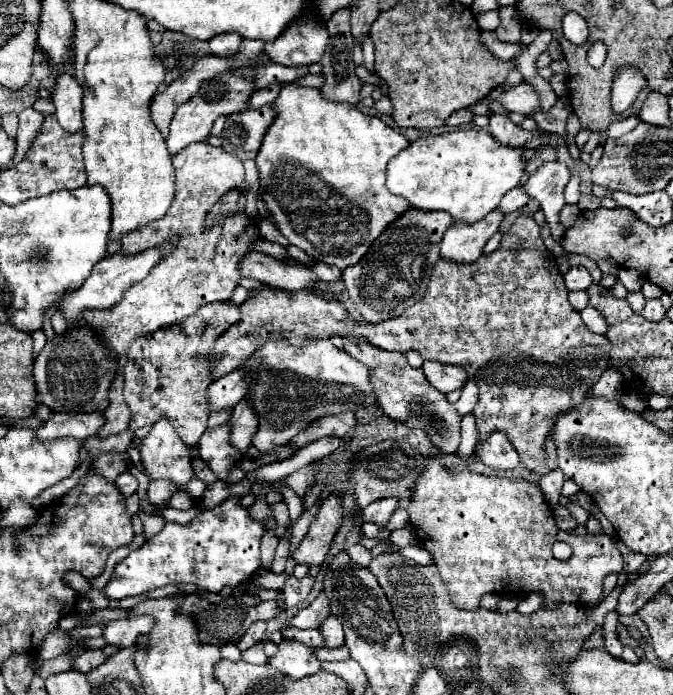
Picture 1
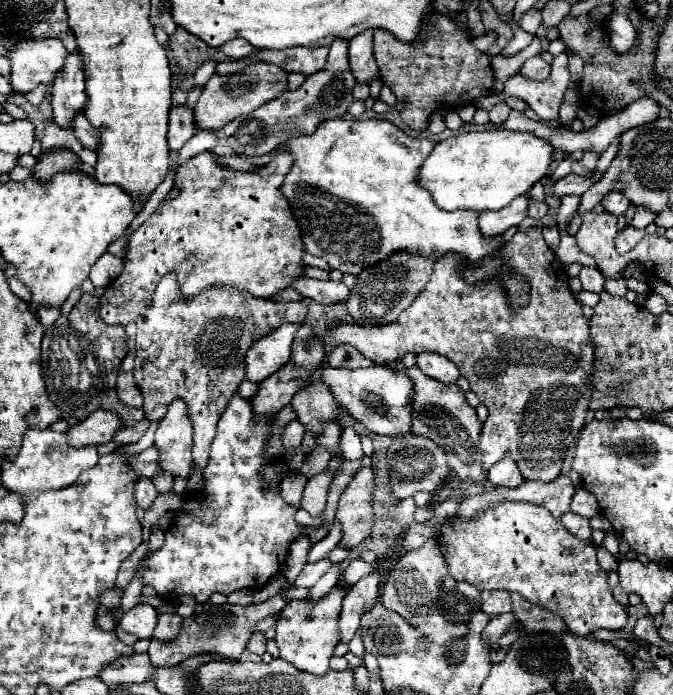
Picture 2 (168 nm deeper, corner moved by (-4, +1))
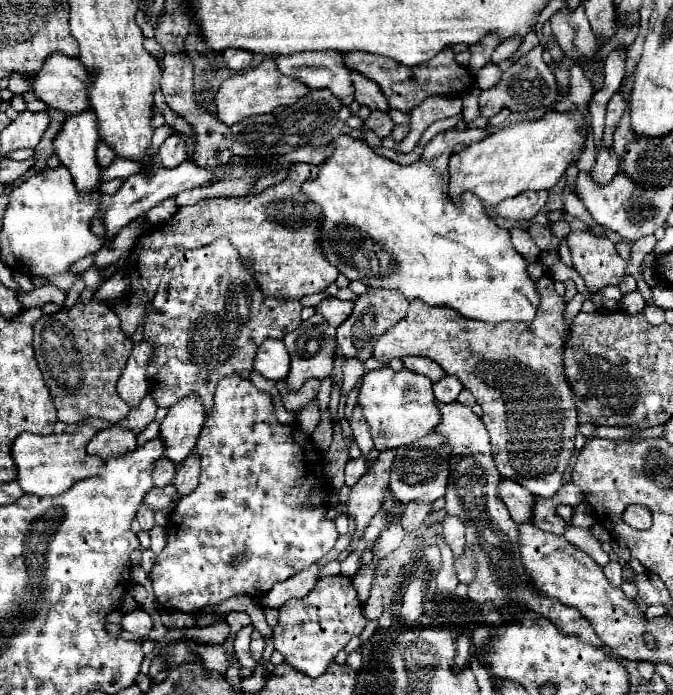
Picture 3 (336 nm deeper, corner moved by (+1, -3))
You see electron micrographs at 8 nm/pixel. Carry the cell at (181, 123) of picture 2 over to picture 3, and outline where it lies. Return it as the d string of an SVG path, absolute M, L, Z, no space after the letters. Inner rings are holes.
M169 136L159 148L159 158L165 168L179 166L185 160L185 142L179 136Z

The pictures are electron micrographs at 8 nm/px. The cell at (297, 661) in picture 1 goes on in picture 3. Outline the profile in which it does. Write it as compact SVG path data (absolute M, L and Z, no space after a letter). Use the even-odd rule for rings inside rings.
M325 576L317 582L313 592L305 598L293 598L279 608L279 622L275 626L275 650L285 656L285 662L301 670L309 678L321 676L333 662L335 654L345 644L363 632L367 624L363 604L357 598L351 578Z

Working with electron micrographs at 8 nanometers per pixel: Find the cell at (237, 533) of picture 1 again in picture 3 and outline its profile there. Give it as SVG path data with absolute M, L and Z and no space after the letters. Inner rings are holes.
M231 374L231 376L225 376L219 380L219 384L215 388L215 406L213 406L211 416L205 420L205 426L203 426L201 436L199 436L197 446L195 446L195 454L201 460L199 486L189 496L185 496L183 500L177 502L177 506L175 506L175 510L167 522L167 546L163 548L161 554L157 554L157 562L149 572L157 602L165 610L179 610L179 612L193 614L195 610L201 610L209 604L219 604L231 596L241 596L241 594L251 596L251 598L265 596L273 588L275 582L283 582L283 580L291 578L293 574L301 572L303 568L309 568L313 562L319 562L319 558L323 558L335 546L339 534L335 530L335 522L327 520L329 490L331 488L323 478L321 456L319 454L315 456L315 448L313 448L309 436L299 428L299 424L281 424L275 418L273 398L267 392L257 390L251 380L245 380L239 374Z

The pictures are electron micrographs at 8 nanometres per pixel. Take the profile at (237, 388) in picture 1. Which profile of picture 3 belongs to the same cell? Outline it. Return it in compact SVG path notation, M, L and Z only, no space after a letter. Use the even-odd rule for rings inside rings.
M265 340L253 368L269 380L285 380L289 374L289 352L281 340Z

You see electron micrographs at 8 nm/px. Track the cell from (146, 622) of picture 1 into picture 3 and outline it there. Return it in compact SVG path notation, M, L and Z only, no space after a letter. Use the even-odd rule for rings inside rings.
M141 608L125 614L121 624L123 624L123 628L125 628L127 632L133 632L133 634L137 634L137 636L147 636L147 634L153 630L153 620L151 620L151 616L149 616L145 610L141 610Z

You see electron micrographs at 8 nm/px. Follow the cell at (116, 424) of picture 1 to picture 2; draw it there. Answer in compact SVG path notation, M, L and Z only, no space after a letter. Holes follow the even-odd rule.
M128 352L126 358L122 360L118 382L116 382L116 392L118 398L130 406L130 408L140 408L142 406L142 394L138 394L138 388L134 386L132 380L132 370L134 370L134 352Z

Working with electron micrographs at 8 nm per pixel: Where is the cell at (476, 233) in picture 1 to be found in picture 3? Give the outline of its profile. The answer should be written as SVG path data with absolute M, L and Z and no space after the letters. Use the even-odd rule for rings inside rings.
M537 190L537 192L525 192L519 194L517 198L507 198L505 202L501 202L495 210L495 214L501 220L511 220L511 222L529 222L535 218L535 214L539 210L543 210L543 206L547 204L547 196L549 190Z

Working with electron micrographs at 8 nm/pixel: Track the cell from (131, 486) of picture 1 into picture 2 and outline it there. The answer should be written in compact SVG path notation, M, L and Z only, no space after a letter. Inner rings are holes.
M140 478L140 480L134 484L134 498L136 498L138 506L142 506L144 510L150 508L150 504L154 502L156 496L158 496L158 490L154 488L152 480L148 480L148 478Z

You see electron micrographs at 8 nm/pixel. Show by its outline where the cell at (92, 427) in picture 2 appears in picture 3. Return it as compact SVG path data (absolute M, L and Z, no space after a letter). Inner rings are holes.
M113 426L95 434L95 438L89 442L87 454L107 460L113 456L127 454L135 448L137 448L137 436L123 426Z

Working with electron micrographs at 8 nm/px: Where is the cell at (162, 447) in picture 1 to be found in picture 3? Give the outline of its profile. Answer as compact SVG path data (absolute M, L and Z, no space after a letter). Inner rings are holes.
M189 394L181 398L181 402L171 406L169 414L161 422L159 432L167 444L165 456L175 464L183 462L191 454L203 422L205 422L205 410L197 394Z

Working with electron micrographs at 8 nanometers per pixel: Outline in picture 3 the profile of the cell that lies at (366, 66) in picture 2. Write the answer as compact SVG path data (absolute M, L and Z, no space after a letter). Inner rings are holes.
M351 72L351 78L353 78L353 86L355 86L355 100L361 106L367 106L369 110L381 110L381 112L391 110L387 98L381 94L381 88L373 80L361 78L359 74L353 74L353 72Z

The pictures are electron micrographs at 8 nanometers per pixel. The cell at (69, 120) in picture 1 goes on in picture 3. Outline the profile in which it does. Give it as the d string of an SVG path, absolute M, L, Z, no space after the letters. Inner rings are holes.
M99 142L99 148L97 148L97 160L99 160L99 166L101 168L107 168L113 160L115 160L115 152L111 148L105 146L105 142Z

